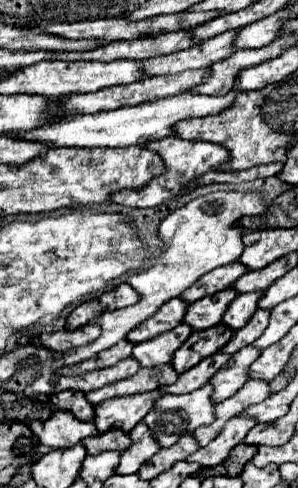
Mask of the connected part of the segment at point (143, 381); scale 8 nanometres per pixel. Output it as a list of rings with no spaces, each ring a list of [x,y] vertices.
[[[164,365],[160,369],[142,367],[136,375],[128,377],[128,379],[122,379],[122,381],[106,385],[102,389],[96,389],[92,393],[86,393],[86,399],[92,405],[98,405],[98,403],[102,403],[106,399],[112,399],[112,397],[148,393],[148,391],[154,391],[162,385],[172,385],[176,379],[178,379],[178,373],[172,369],[172,365]]]

